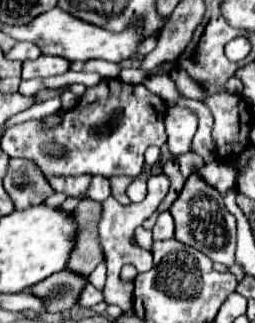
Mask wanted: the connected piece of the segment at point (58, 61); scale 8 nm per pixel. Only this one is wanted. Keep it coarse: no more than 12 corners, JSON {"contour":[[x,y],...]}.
{"contour":[[56,55],[24,61],[22,79],[62,75],[70,61]]}

